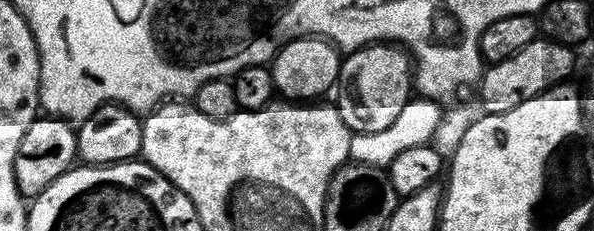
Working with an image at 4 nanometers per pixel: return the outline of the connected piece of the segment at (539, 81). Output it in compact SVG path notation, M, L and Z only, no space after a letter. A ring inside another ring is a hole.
M536 36L532 42L517 50L511 57L501 62L489 65L483 71L478 83L480 90L479 105L484 114L506 112L528 98L535 98L553 89L555 82L560 82L572 70L576 58L569 47L563 42L549 40L543 36ZM489 69L489 70L488 70ZM484 105L484 108L483 108Z

